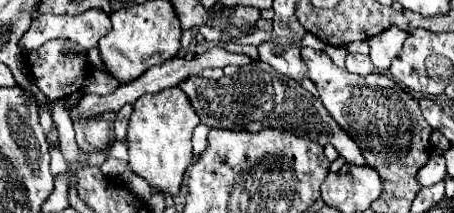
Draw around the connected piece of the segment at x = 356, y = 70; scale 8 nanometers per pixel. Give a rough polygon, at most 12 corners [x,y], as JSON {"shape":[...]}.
{"shape":[[348,54],[346,70],[358,76],[374,72],[368,56]]}

